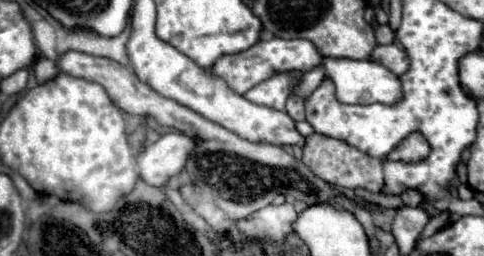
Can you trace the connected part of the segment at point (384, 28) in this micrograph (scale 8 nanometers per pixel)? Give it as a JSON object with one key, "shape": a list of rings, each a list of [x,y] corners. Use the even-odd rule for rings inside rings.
{"shape":[[[379,25],[377,31],[375,31],[375,37],[379,43],[387,45],[387,43],[393,43],[395,41],[395,35],[393,35],[393,29],[389,25]]]}

